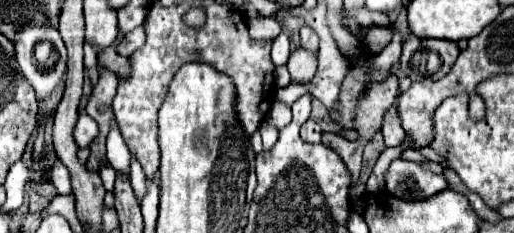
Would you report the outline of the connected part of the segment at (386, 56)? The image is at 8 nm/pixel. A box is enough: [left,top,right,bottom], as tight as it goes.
[368,29,402,73]

